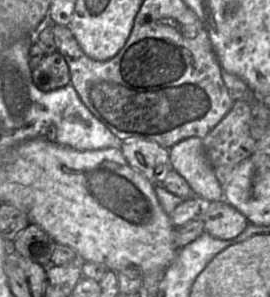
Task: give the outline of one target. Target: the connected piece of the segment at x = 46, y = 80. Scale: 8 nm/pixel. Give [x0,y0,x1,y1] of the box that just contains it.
[32,52,71,91]

